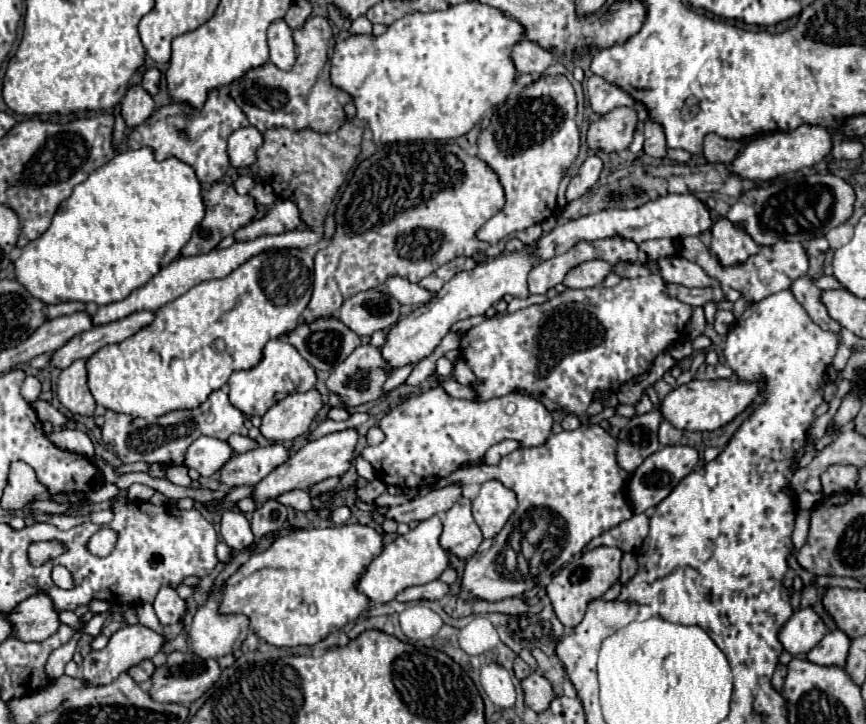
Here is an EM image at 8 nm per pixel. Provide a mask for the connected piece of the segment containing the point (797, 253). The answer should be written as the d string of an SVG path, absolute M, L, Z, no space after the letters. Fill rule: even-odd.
M688 236L688 238L682 238L682 250L680 254L690 260L690 262L696 262L698 266L702 266L702 270L720 282L720 286L728 286L728 288L734 288L738 292L744 294L744 298L740 298L736 304L734 304L734 316L738 318L746 306L750 302L758 302L770 294L776 294L780 290L788 290L792 286L792 282L800 276L804 276L808 272L808 256L806 256L806 250L800 242L786 242L786 240L778 240L776 244L772 246L760 246L760 252L750 256L746 262L738 262L738 264L732 264L732 266L722 266L718 262L718 258L706 248L706 244L698 238L698 236Z

